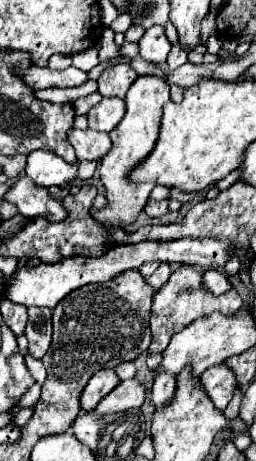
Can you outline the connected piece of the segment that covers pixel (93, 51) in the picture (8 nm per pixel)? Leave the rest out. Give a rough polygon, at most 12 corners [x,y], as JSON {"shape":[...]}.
{"shape":[[99,46],[71,56],[73,66],[89,72],[99,64]]}

